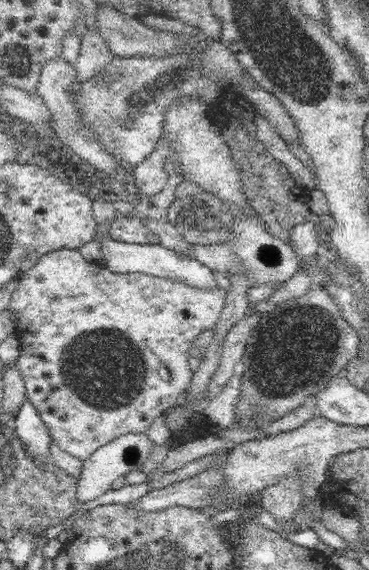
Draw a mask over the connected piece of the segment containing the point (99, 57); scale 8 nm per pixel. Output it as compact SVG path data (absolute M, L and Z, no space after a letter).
M87 29L80 39L80 53L75 60L76 80L82 82L104 71L113 56L99 31Z

